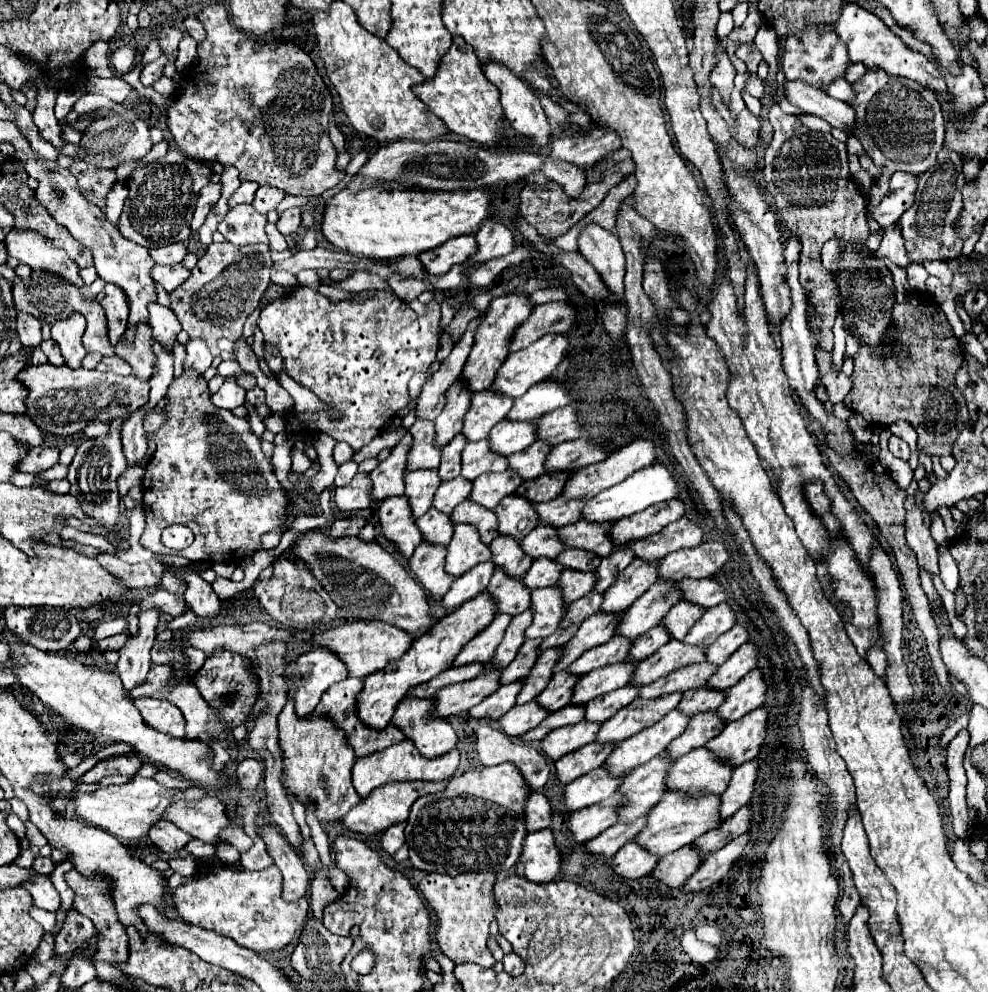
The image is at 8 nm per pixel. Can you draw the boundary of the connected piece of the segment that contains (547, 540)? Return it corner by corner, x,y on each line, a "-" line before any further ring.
543,523
537,525
527,537
521,539
523,551
533,559
539,559
539,557
555,559
555,555
567,549
563,547
563,543
559,543
559,539
555,539
555,531
557,527
543,527

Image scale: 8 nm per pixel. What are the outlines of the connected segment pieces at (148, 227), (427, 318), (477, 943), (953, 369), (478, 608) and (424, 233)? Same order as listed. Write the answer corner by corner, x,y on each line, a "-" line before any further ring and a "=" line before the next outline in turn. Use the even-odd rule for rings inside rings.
173,149
165,157
137,167
127,179
129,195
117,223
119,231
123,231
125,239
145,247
161,247
167,243
187,241
191,235
189,225
193,219
195,203
199,199
199,191
209,183
209,177
211,167
207,163
199,163
=
299,287
285,299
271,301
259,315
257,327
261,329
265,343
279,349
283,357
283,371
303,387
309,387
329,409
339,411
339,419
333,419
329,411
315,415
297,415
301,425
309,431
323,431
337,441
347,441
355,451
367,445
381,429
405,407
409,407
409,379
415,373
423,373
435,361
439,349
439,305
429,303
429,313
419,317
405,301
397,299
391,291
377,291
377,295
365,303
337,301
333,303
315,289
=
461,873
457,877
449,875
425,875
417,887
423,893
431,909
435,909
439,919
439,931
435,935
439,949
455,963
479,963
483,967
493,967
495,959
487,947
489,925
499,911
493,901
495,873
=
907,291
905,303
893,307
893,323
901,333
891,353
889,345
883,347
887,363
879,363
865,343
855,355
853,387
845,397
845,405
875,427
888,427
898,420
909,421
919,435
919,451
931,457
951,455
959,431
967,425
965,399
955,391
955,375
965,359
961,341
953,337
953,329
933,295
923,291
=
483,591
483,595
477,595
475,599
469,599
467,603
463,603
463,607
459,607
459,611
451,611
451,615
443,617
425,635
415,639
411,649
401,659
391,661
385,669
377,673
371,673
365,679
363,691
357,695
357,711
361,721
373,729
383,729
391,721
397,703
409,689
413,689
419,683
431,681
435,675
451,667
455,655
467,645
467,641
471,641
483,627
491,623
491,619
495,617
493,601
495,599
487,599
487,591
=
343,189
335,197
327,201
325,217
321,231
327,241
331,241
337,249
349,251
357,257
371,257
371,259
399,259
403,255
419,255
421,251
435,249
441,243
459,237
477,233
483,219
487,219
491,207
491,193
483,191
433,191
433,189
399,189
399,191
383,191
383,189
365,189
359,193
351,193

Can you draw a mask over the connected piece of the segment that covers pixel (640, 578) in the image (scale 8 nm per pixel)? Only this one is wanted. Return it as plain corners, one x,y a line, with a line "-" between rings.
635,559
605,591
601,609
607,613
619,613
631,607
631,603
657,581
657,571
659,563
639,563
639,559

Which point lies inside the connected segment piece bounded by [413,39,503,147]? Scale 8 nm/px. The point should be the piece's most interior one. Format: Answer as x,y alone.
460,94

